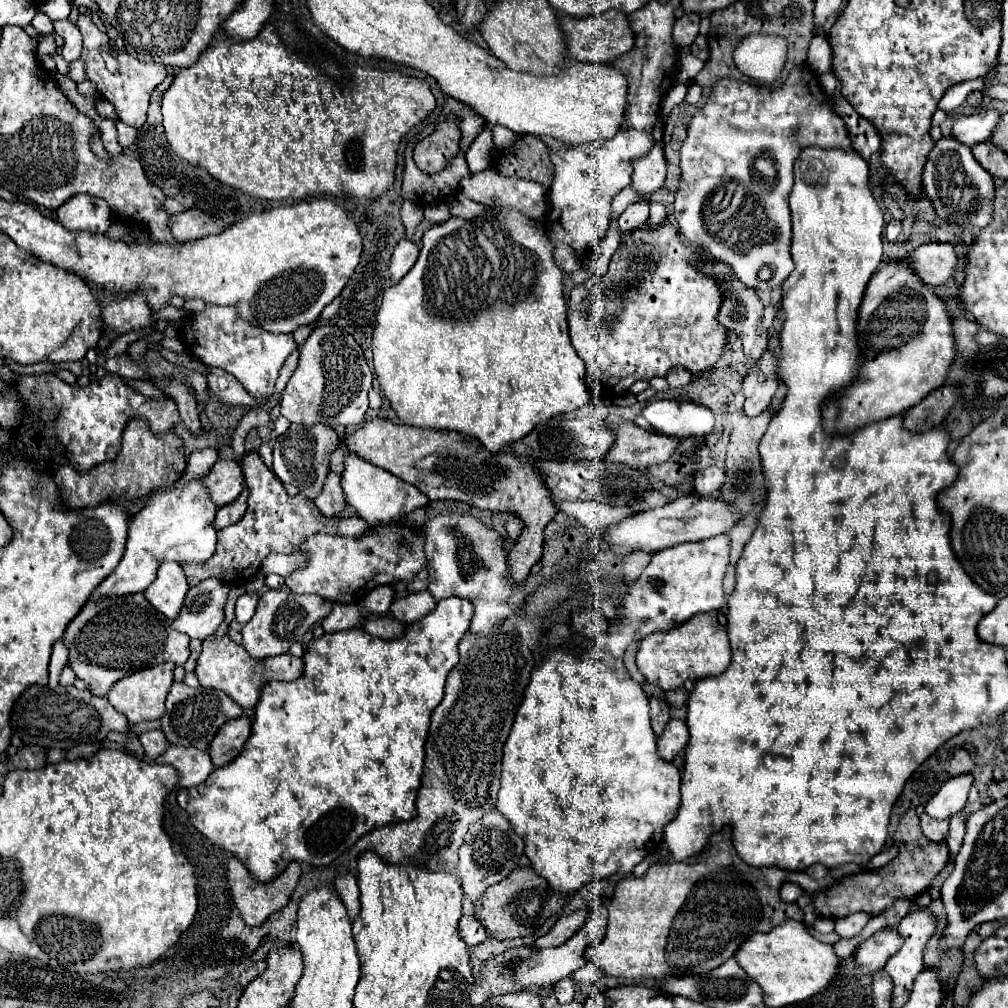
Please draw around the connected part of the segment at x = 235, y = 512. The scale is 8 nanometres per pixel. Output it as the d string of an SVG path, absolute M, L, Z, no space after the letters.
M245 485L244 492L240 494L238 500L230 502L228 506L218 508L218 512L216 512L216 520L214 520L214 526L216 526L218 530L222 530L222 528L226 528L226 526L230 526L230 524L236 524L238 520L242 520L242 516L244 516L244 512L246 512L247 509L247 498L248 487Z

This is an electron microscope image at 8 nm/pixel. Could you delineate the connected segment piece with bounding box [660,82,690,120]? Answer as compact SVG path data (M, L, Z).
M676 82L676 84L674 84L674 88L666 94L666 98L664 98L664 102L662 102L662 114L660 114L662 120L668 118L668 114L672 112L674 106L678 106L678 104L684 102L684 98L686 98L686 94L688 94L688 88L690 88L688 82Z

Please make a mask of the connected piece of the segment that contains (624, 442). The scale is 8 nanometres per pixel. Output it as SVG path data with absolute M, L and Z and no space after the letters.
M616 414L608 416L606 420L614 436L614 444L610 452L606 454L608 462L628 464L632 468L646 468L646 466L662 464L672 456L672 452L676 450L680 442L672 436L646 432L644 428Z

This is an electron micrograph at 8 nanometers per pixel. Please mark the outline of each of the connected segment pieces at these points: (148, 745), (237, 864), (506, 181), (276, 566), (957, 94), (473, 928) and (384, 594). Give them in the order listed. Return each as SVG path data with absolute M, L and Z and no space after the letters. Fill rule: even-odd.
M150 730L150 732L144 732L144 734L140 736L140 744L144 746L146 756L150 756L150 758L160 756L160 754L168 748L168 742L166 742L162 730Z
M228 856L228 882L230 882L232 898L234 898L234 904L240 910L240 914L248 926L260 926L270 914L284 908L288 904L288 898L298 882L298 878L300 878L300 864L290 862L286 866L286 870L282 872L282 876L276 876L270 882L258 882L252 878L248 868L236 856Z
M494 166L486 168L484 172L478 172L478 174L470 174L468 178L460 180L460 190L464 196L468 196L470 200L478 202L478 204L498 204L498 206L512 206L520 212L524 212L526 216L534 218L534 220L540 220L546 212L546 206L548 206L548 190L542 186L542 184L536 184L536 182L530 182L530 180L520 180L520 178L508 178L508 176L502 176Z
M268 554L262 562L262 574L280 574L280 576L288 576L292 572L294 566L298 566L300 554Z
M976 78L976 80L972 80L972 82L956 84L954 88L950 88L950 90L942 96L938 108L944 110L944 112L952 112L952 110L956 110L960 104L964 104L964 100L966 100L966 96L968 96L970 92L982 90L982 88L984 88L984 80L982 80L982 78Z
M464 914L460 924L458 924L458 932L462 936L462 940L472 948L476 944L480 944L484 938L488 938L488 930L470 914Z
M380 586L380 588L374 588L374 590L362 600L362 604L364 604L366 610L372 612L372 614L384 614L384 612L388 612L392 600L394 600L394 588L392 588L392 586Z

